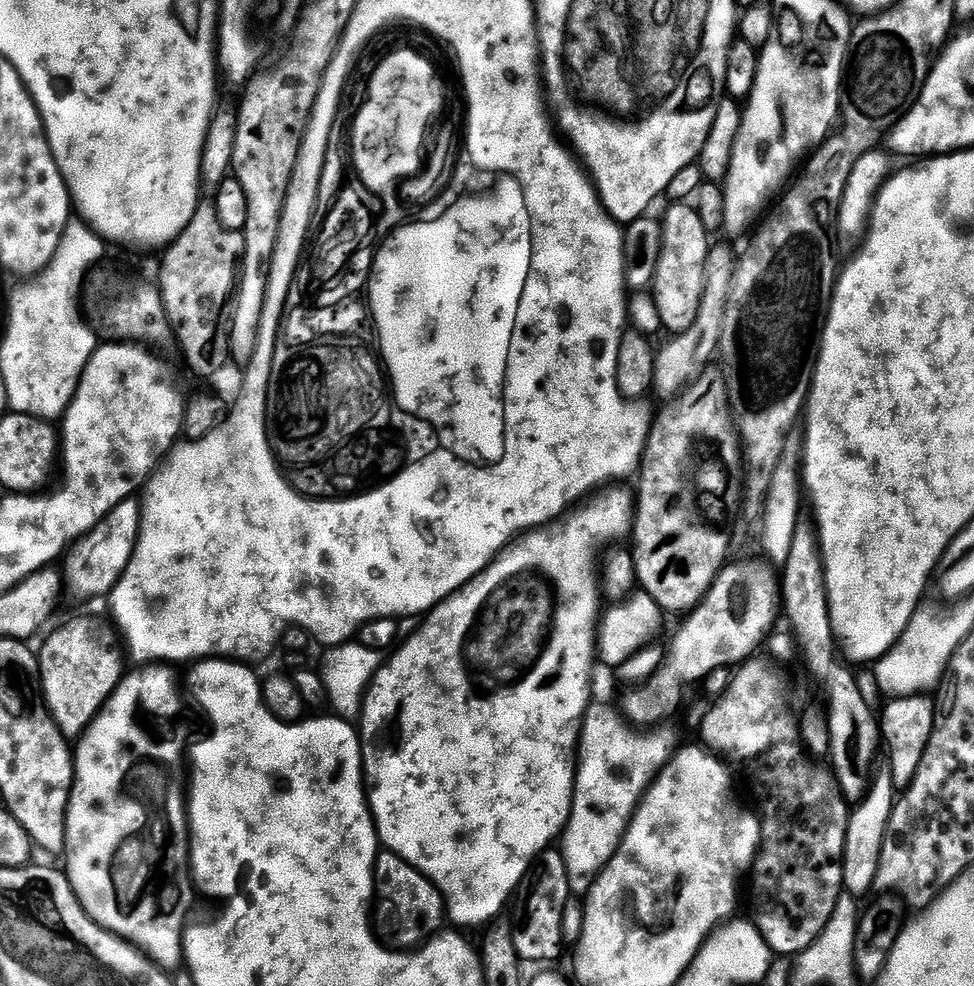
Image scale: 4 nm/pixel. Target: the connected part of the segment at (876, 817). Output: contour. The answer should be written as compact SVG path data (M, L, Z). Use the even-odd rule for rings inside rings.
M882 760L877 761L872 774L870 782L872 786L868 796L849 815L846 846L843 854L845 891L856 898L864 895L868 890L870 892L875 885L882 842L885 840L885 831L888 829L889 818L892 816L893 806L896 801L891 763L882 762Z

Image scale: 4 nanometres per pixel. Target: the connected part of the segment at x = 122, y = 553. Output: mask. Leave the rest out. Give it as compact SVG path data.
M139 499L124 500L99 526L71 545L66 561L68 560L70 576L75 586L80 588L84 595L107 597L115 588L120 577L124 575L132 557L132 549L140 537L141 513L142 504Z

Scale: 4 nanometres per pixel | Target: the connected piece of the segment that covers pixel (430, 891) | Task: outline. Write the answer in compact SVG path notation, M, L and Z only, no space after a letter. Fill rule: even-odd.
M387 850L377 853L373 861L373 887L376 895L374 932L381 943L394 950L412 950L443 929L446 922L443 896L428 877L400 856Z

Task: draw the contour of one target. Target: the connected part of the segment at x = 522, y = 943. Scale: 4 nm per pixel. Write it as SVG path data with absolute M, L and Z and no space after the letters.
M552 846L540 853L524 877L511 909L510 927L514 946L521 961L544 966L547 960L556 960L564 952L564 915L568 912L568 900L573 899L570 878L566 874L563 851Z

